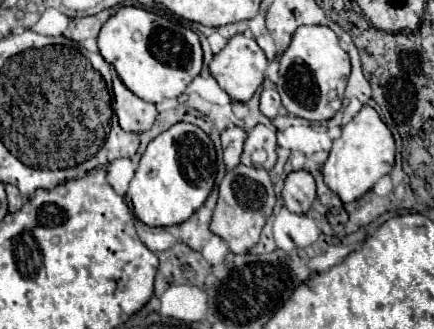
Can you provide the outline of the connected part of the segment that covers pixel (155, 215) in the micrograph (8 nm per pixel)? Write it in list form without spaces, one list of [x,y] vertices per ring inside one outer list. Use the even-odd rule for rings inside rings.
[[[176,123],[152,139],[130,181],[128,195],[136,217],[150,227],[168,227],[186,221],[214,187],[216,151],[210,137],[192,123]]]

